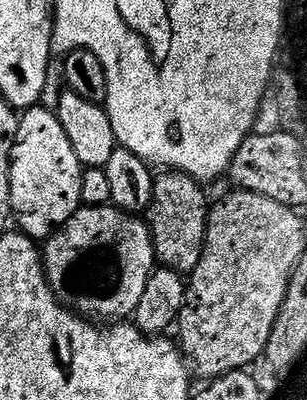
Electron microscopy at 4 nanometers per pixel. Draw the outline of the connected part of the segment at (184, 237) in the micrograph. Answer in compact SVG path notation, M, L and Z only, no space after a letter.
M166 170L156 176L154 197L147 210L158 260L170 269L190 273L203 259L206 247L207 221L211 205L207 203L206 189L199 181L182 171Z

